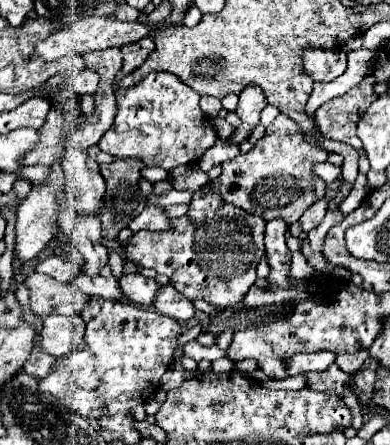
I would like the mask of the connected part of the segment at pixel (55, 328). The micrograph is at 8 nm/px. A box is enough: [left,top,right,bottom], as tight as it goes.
[42,314,86,358]

